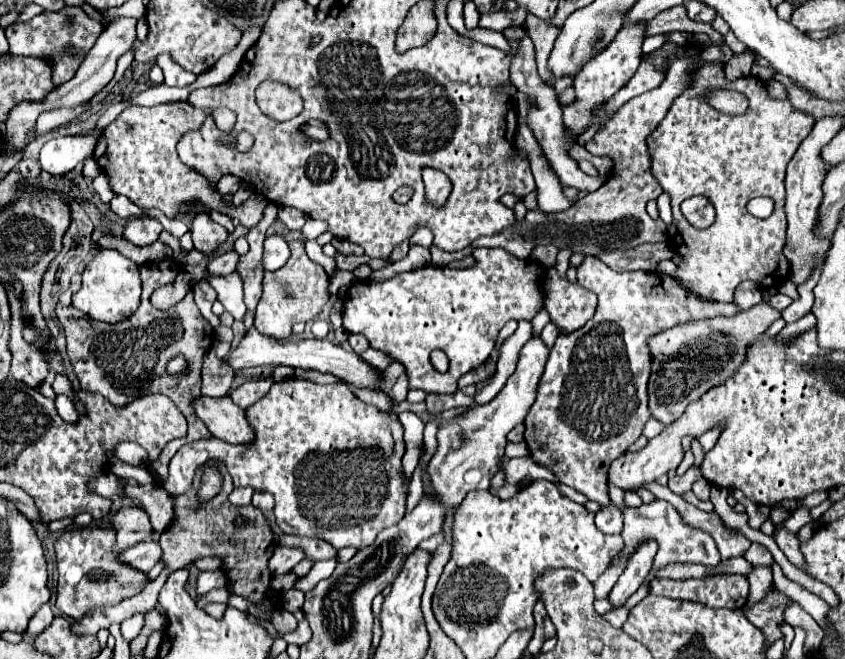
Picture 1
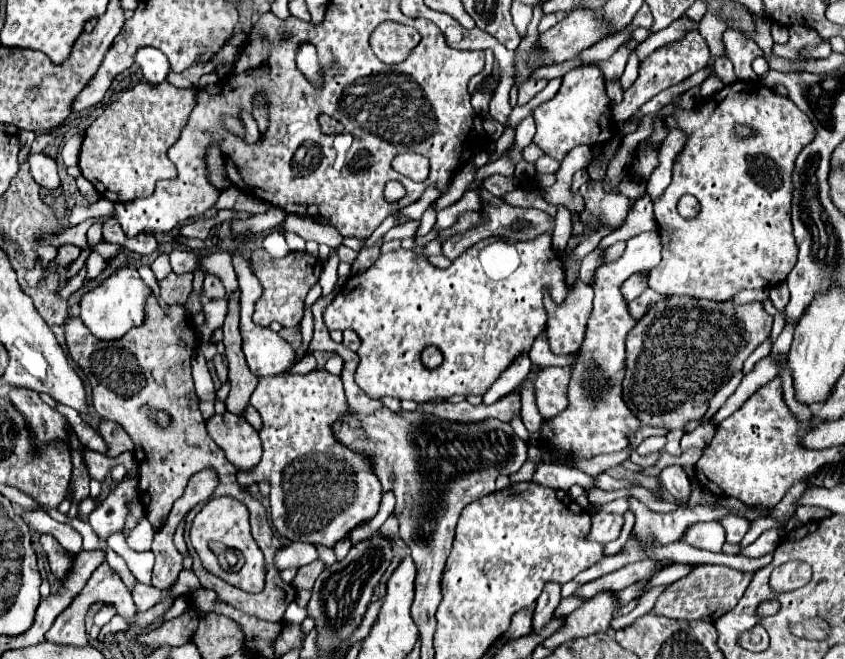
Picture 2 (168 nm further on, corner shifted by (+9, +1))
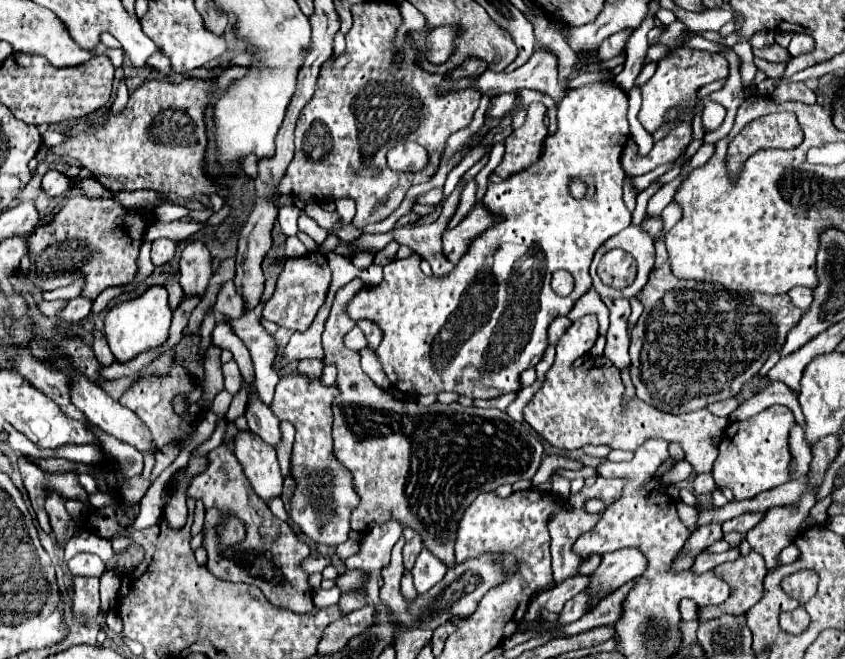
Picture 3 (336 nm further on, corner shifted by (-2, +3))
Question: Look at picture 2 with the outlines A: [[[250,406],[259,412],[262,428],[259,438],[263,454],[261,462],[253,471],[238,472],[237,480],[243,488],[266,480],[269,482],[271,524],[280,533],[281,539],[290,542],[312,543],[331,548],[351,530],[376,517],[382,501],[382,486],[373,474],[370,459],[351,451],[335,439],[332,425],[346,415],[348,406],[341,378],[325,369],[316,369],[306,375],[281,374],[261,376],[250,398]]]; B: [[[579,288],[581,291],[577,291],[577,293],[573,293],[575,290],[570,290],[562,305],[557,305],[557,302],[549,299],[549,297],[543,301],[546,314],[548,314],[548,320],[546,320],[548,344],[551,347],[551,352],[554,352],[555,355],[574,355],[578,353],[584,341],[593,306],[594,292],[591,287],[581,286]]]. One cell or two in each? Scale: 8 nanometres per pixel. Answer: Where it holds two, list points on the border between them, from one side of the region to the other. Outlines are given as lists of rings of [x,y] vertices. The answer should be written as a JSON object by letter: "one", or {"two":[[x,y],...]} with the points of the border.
{"A":"one","B":"one"}

